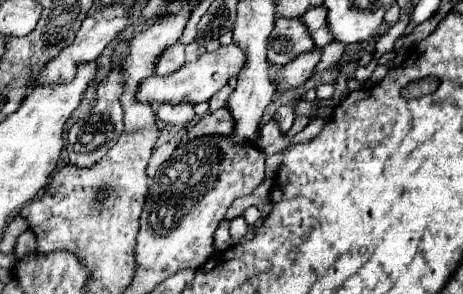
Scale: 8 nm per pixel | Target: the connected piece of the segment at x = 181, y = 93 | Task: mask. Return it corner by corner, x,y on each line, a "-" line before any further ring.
229,44
229,46
221,46
217,52
205,52
203,56
197,58
197,62
191,64
183,64
183,68
179,68
179,72
173,72
171,76
149,76
139,84
137,90
137,100
143,104
197,104
197,102
207,102
215,92
219,92
231,76
237,76
241,66
245,64
243,52
239,46

